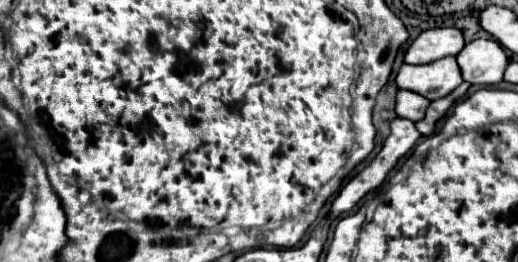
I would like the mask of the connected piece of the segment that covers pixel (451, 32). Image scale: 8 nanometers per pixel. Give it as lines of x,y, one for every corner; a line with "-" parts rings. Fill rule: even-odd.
455,27
443,29
427,29
413,39
413,43
405,51
405,63
409,65
425,65
437,59
457,55
465,47
463,35

